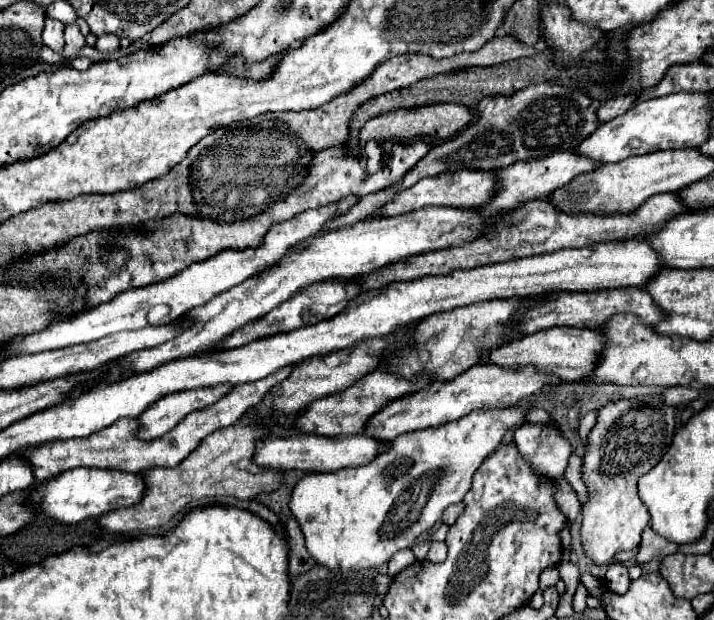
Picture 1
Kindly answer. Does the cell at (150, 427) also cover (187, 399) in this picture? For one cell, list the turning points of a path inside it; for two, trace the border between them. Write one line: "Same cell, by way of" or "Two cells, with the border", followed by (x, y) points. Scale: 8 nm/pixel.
Same cell, by way of (169, 421)

